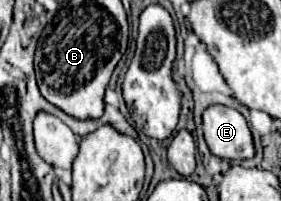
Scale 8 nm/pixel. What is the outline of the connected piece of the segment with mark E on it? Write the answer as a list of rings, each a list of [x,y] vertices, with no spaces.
[[[210,106],[204,116],[204,138],[210,152],[218,158],[254,158],[254,140],[246,118],[228,106]]]

